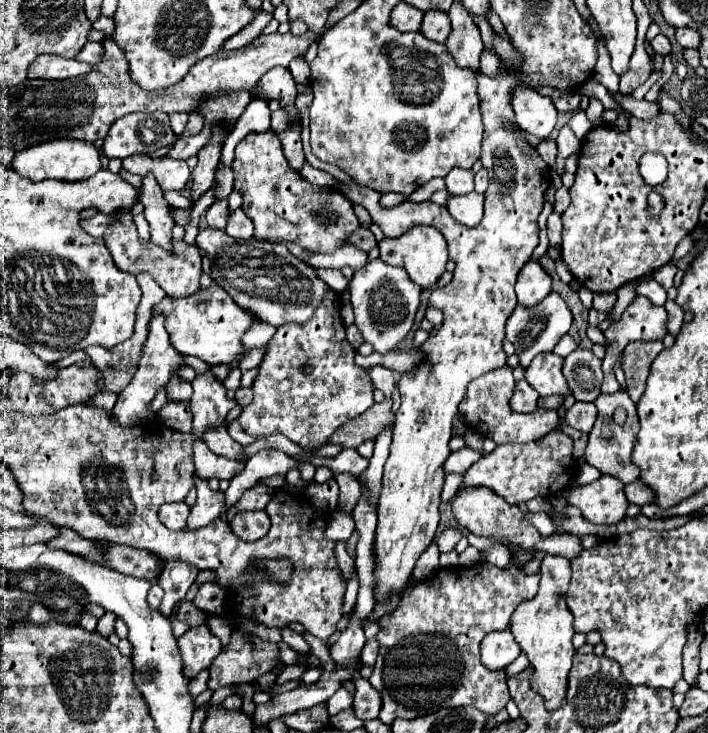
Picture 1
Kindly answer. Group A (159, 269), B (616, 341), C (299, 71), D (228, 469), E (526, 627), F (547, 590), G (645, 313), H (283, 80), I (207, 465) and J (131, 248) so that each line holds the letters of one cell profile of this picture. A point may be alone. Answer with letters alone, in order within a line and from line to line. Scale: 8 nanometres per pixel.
A J
B G
C
D I
E F
H

